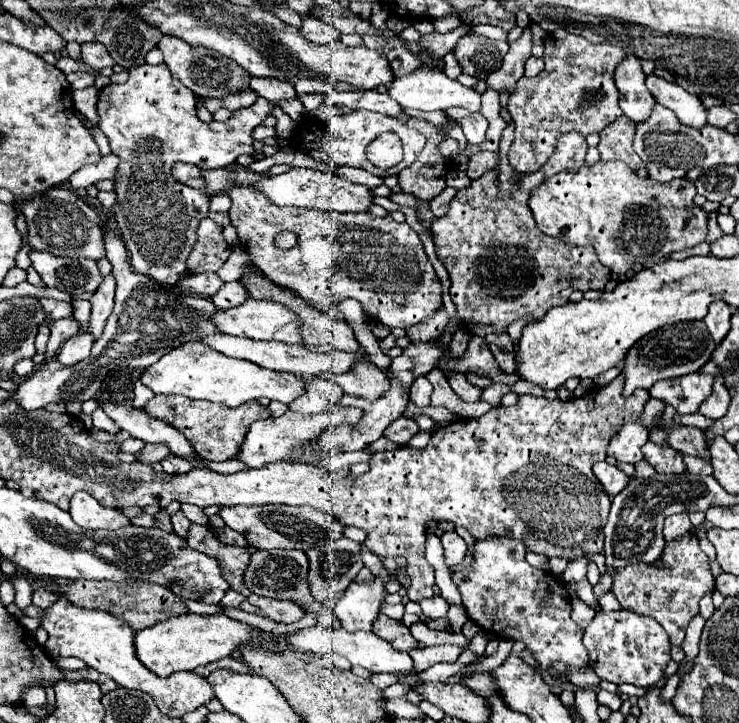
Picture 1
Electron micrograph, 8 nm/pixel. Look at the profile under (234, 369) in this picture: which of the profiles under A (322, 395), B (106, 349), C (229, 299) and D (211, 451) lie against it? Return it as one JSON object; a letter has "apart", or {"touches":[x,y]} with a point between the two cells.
{"A":{"touches":[302,394]},"B":{"touches":[169,350]},"C":"apart","D":{"touches":[205,399]}}

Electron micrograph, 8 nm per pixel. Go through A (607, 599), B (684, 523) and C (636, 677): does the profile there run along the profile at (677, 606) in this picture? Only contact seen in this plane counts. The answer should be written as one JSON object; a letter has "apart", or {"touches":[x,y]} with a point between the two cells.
{"A":{"touches":[616,598]},"B":{"touches":[681,537]},"C":{"touches":[653,618]}}

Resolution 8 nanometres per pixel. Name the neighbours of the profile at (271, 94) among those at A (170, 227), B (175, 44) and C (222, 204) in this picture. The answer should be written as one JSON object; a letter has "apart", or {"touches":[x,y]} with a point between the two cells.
{"A":{"touches":[266,98]},"B":{"touches":[249,84]},"C":"apart"}

